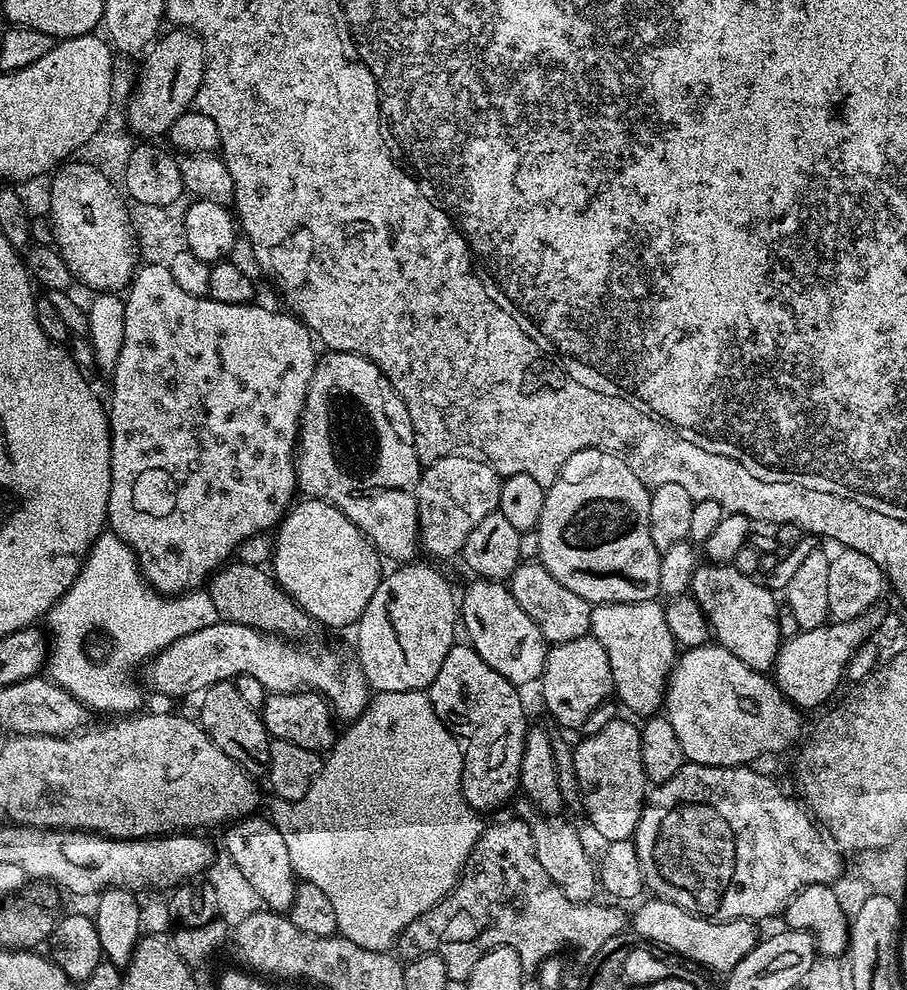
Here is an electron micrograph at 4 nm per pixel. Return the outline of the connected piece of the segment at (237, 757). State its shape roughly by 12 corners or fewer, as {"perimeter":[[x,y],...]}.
{"perimeter":[[223,680],[204,689],[198,723],[249,776],[267,777],[263,715]]}

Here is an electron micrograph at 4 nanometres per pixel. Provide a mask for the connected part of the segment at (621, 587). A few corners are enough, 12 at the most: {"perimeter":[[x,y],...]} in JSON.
{"perimeter":[[603,448],[566,458],[539,563],[589,604],[656,600],[649,485]]}

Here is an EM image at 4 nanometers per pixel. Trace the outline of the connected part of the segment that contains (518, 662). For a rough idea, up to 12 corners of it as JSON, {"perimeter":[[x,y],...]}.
{"perimeter":[[471,581],[467,643],[511,684],[535,685],[550,647],[511,587]]}

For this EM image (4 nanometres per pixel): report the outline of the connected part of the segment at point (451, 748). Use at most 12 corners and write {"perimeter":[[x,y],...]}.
{"perimeter":[[427,691],[376,692],[301,800],[290,866],[388,952],[486,824]]}

